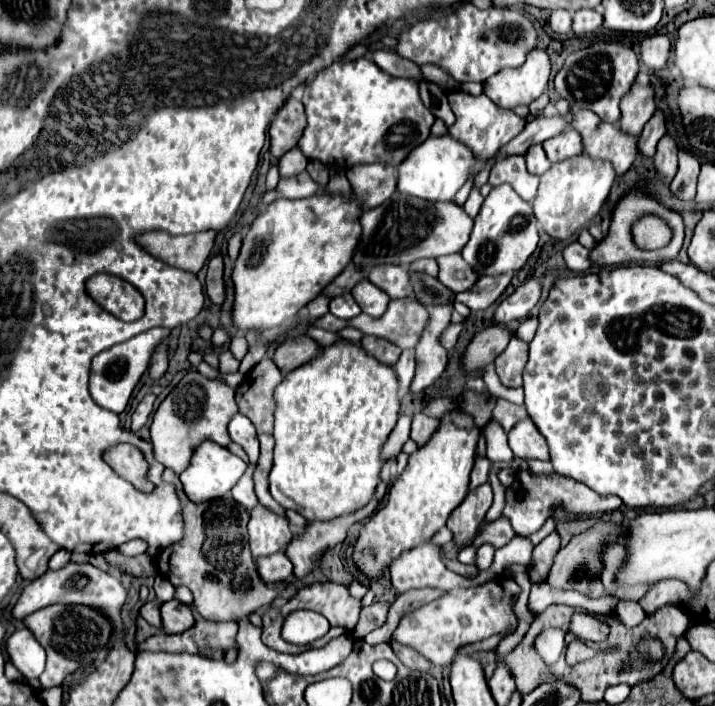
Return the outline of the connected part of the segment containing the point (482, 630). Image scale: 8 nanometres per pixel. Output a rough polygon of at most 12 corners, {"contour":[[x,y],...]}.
{"contour":[[512,579],[451,590],[391,638],[433,666],[517,622]]}

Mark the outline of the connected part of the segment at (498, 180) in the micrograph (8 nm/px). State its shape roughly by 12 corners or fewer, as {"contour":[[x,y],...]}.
{"contour":[[523,156],[503,160],[489,184],[509,184],[523,200],[537,194],[539,178],[525,168]]}

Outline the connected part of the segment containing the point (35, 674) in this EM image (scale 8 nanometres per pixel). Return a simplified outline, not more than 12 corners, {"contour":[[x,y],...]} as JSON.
{"contour":[[25,626],[7,654],[27,680],[39,678],[47,654]]}

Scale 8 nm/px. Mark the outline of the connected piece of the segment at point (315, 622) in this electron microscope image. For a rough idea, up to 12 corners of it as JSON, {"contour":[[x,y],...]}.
{"contour":[[312,610],[291,612],[281,637],[310,645],[330,629]]}

